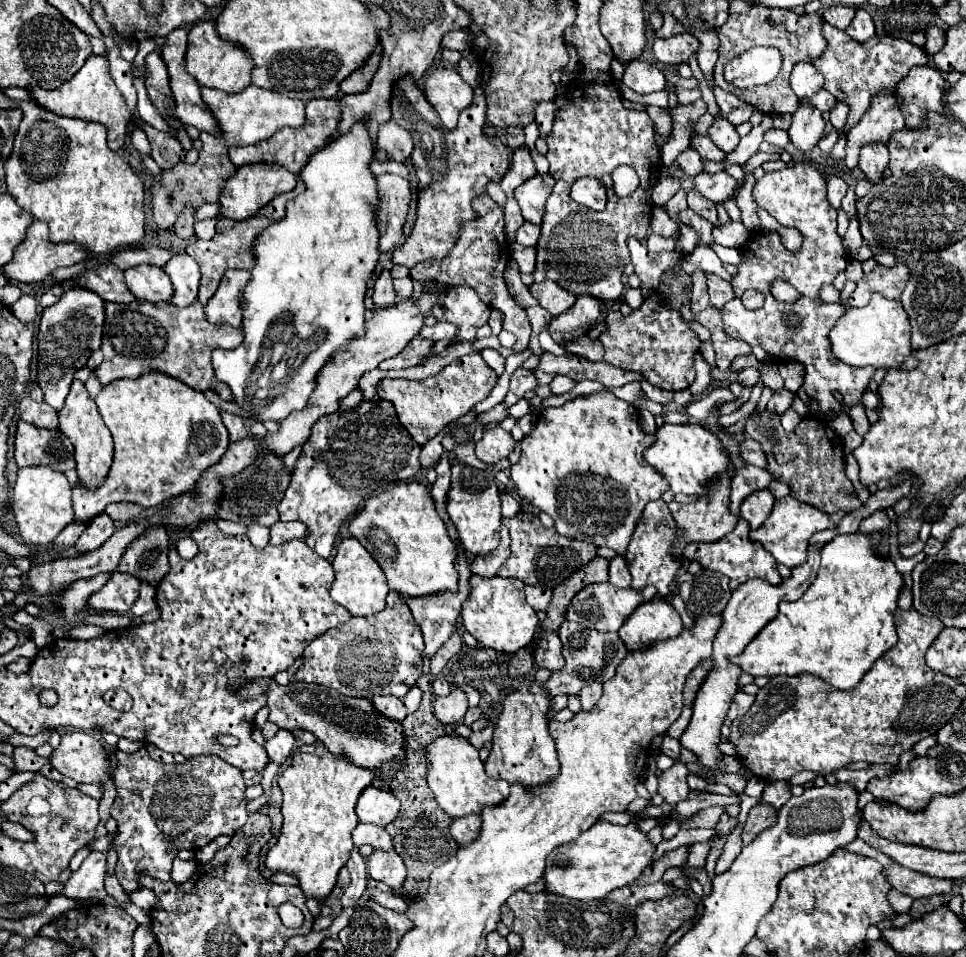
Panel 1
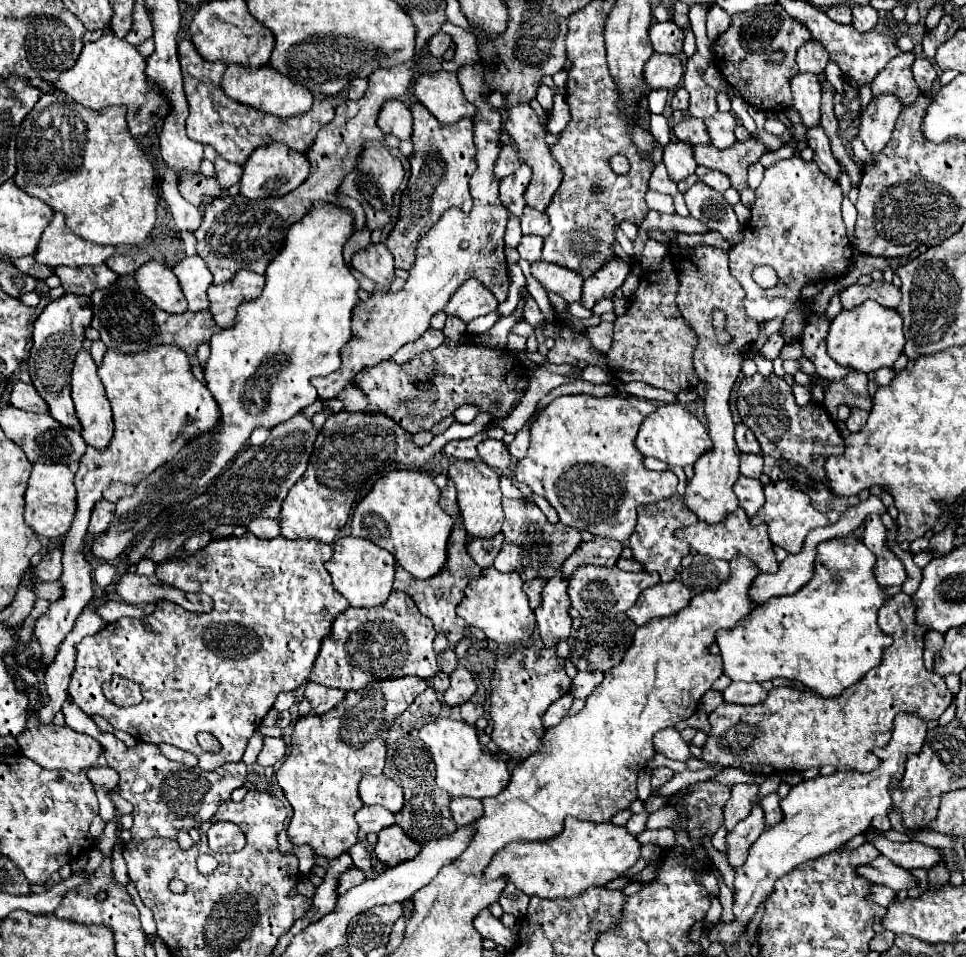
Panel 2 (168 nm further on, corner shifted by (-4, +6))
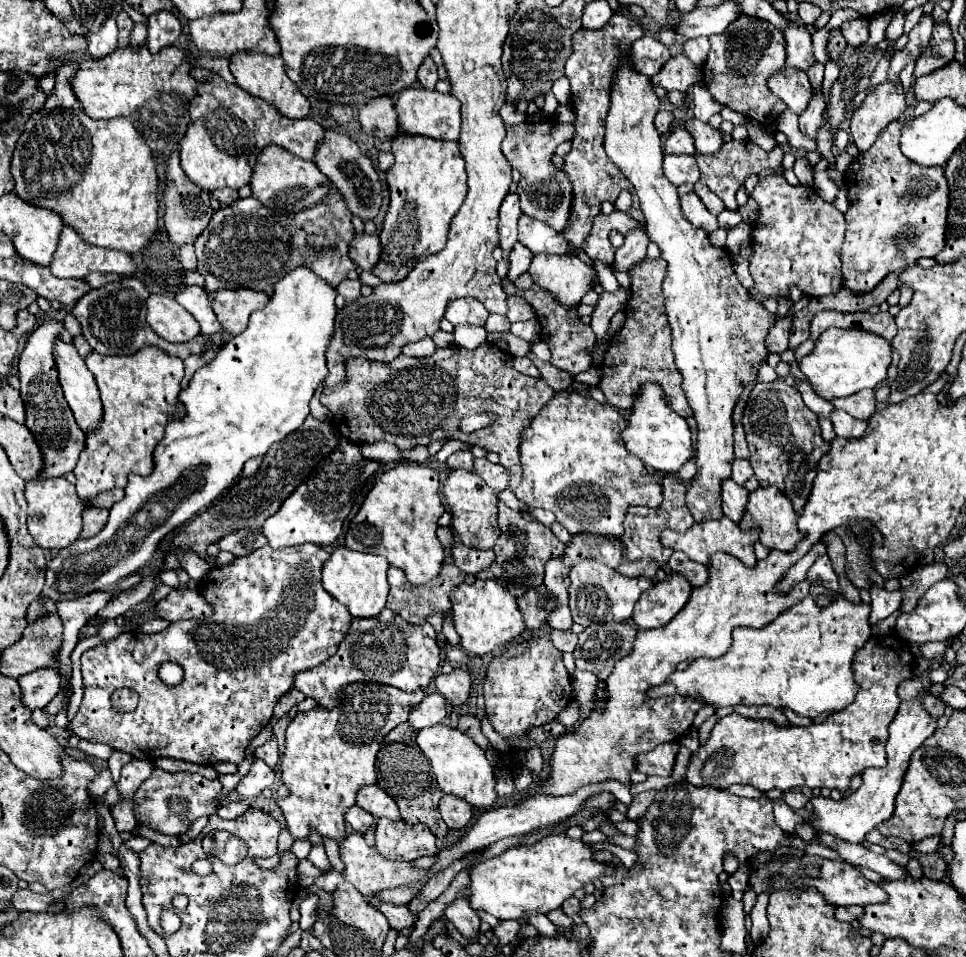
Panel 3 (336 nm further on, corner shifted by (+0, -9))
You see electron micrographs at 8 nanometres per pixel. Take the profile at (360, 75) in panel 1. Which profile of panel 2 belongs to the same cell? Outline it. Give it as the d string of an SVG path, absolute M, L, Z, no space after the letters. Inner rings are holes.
M352 79L348 85L348 99L360 99L364 95L364 91L368 89L368 79Z

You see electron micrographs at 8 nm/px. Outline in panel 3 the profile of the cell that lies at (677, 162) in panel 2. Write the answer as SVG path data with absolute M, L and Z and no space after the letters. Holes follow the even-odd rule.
M664 154L664 174L666 178L680 186L680 184L694 184L700 180L700 170L696 168L694 156L688 154Z

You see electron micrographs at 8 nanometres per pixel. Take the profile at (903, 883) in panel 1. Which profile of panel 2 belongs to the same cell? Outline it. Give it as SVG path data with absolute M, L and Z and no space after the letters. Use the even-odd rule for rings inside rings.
M878 855L872 863L868 865L862 865L858 869L858 873L866 879L870 879L872 883L880 883L880 885L886 885L894 891L908 891L912 887L916 887L920 881L906 869L894 865L888 857L884 855Z

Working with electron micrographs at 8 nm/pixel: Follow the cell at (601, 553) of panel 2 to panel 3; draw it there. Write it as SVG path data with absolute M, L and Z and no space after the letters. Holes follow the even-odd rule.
M572 536L564 550L564 562L576 564L582 558L604 558L604 564L618 568L622 562L622 542L610 536Z

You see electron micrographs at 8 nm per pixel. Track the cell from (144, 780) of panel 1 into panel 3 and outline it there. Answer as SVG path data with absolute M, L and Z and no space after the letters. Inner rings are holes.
M160 768L152 770L152 776L142 782L134 796L134 812L136 820L170 836L182 836L190 824L206 814L216 814L218 806L212 804L212 800L220 794L222 786L218 780L208 780L200 774L190 774L190 772L166 772Z

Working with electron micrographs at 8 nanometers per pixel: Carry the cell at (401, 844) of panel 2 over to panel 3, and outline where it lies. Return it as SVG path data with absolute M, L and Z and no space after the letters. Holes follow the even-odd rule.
M380 818L376 824L376 848L390 860L416 860L438 852L436 836L422 824Z

